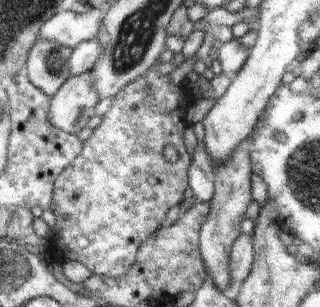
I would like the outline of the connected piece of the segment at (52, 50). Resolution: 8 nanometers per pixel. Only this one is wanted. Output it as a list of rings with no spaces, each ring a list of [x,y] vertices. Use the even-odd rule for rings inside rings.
[[[36,40],[25,60],[26,74],[31,84],[52,97],[69,78],[71,53],[72,49],[57,42]]]

